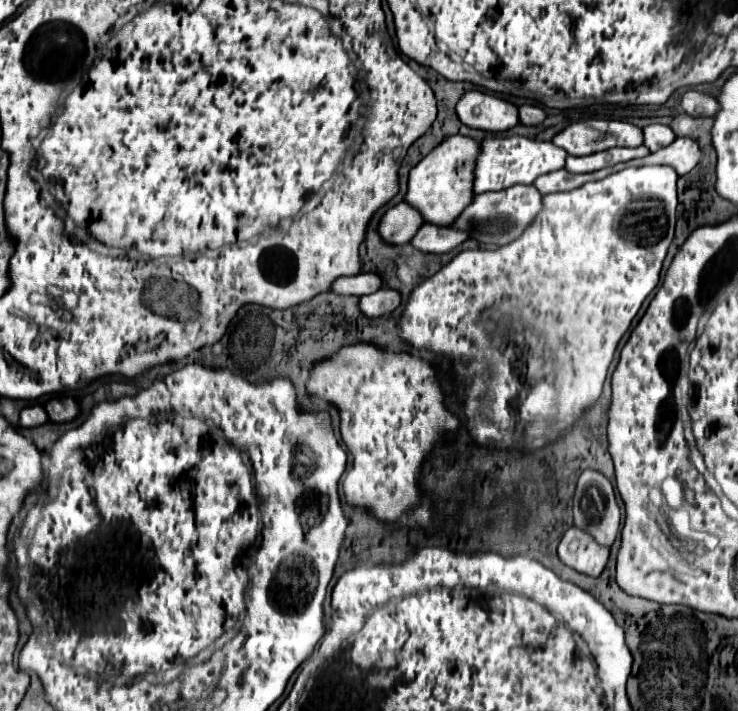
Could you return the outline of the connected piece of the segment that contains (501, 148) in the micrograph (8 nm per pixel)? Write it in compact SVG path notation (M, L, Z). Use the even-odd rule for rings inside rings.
M494 135L484 137L480 141L482 153L476 157L474 167L474 193L486 193L486 191L500 191L512 185L530 185L538 175L544 175L548 171L556 171L564 167L564 149L556 149L550 141L536 141L522 135Z

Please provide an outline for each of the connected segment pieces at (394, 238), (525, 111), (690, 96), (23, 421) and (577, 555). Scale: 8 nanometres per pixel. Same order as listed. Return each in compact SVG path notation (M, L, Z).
M398 203L390 207L378 223L378 235L382 241L390 245L404 245L408 243L416 229L424 223L424 219L406 203Z
M520 105L518 115L520 115L520 123L524 125L538 125L546 117L546 113L536 105Z
M686 91L680 99L680 107L692 117L712 117L716 113L716 99L698 91Z
M32 405L20 411L20 427L38 427L48 421L48 415L44 413L42 405Z
M570 527L558 545L560 561L576 569L578 573L584 573L590 577L598 577L604 571L608 555L610 555L610 549L596 545L596 541L588 537L588 533L576 527Z

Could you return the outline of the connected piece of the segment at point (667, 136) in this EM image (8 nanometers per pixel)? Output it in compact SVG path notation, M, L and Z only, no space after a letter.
M658 123L644 127L642 135L644 135L644 147L648 147L650 151L658 151L660 147L666 147L676 139L676 135L668 125L658 125Z

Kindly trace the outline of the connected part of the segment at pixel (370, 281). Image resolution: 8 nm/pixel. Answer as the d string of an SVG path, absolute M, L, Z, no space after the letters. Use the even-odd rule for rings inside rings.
M358 273L352 277L338 277L332 283L330 293L334 295L368 295L380 289L380 277L374 273Z

